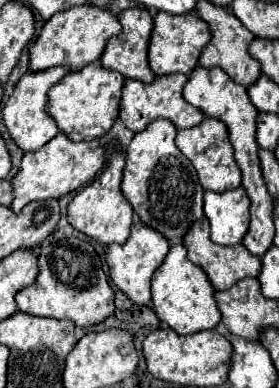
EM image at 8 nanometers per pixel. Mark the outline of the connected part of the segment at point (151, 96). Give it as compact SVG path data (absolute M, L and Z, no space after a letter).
M171 73L171 75L157 77L153 83L143 83L143 81L137 81L137 79L127 79L123 89L121 89L119 121L127 129L131 129L133 133L141 131L143 127L147 127L157 117L169 119L171 123L177 125L177 129L189 129L193 125L199 125L203 121L203 113L197 107L189 105L183 99L183 95L181 95L185 81L187 81L187 77L183 73Z

